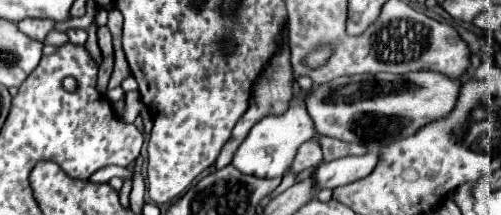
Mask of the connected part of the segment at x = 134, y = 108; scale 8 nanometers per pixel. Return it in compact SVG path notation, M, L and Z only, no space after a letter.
M139 91L125 93L125 111L121 113L121 119L127 121L127 123L133 123L141 109L143 109L143 103L141 103L141 97L139 97Z

